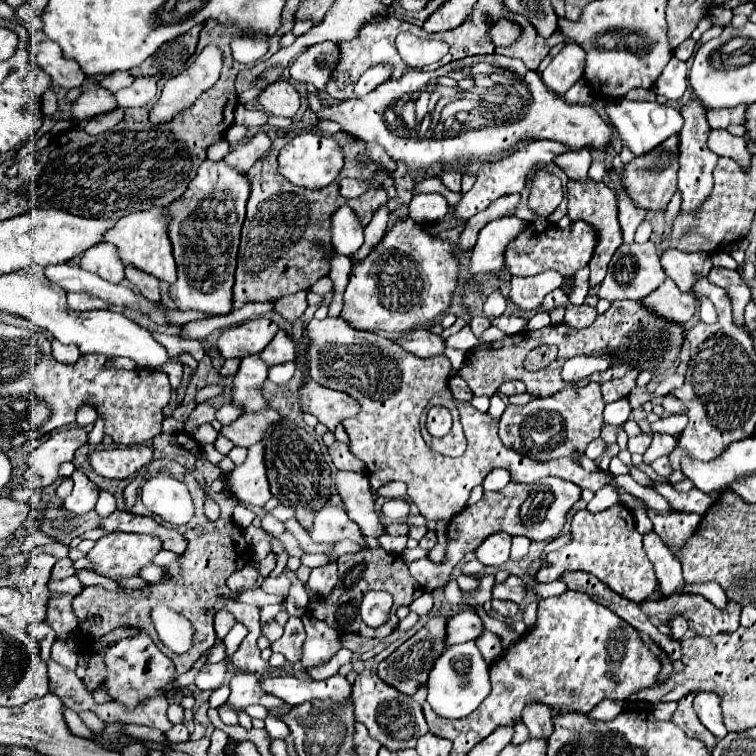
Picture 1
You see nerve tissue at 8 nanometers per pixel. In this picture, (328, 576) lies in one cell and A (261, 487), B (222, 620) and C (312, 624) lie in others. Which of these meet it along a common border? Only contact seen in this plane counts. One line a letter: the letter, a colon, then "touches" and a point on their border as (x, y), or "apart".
A: apart
B: apart
C: apart

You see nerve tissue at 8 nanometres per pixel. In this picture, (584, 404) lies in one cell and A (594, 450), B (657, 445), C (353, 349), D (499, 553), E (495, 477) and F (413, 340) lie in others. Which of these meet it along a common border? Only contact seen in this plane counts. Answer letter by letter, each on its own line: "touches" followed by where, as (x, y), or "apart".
A: touches (588, 444)
B: apart
C: touches (529, 456)
D: apart
E: apart
F: apart

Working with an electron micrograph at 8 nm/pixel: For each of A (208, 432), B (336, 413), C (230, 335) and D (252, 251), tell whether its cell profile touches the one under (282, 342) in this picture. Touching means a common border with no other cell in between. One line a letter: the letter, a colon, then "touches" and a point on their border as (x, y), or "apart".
A: apart
B: apart
C: touches (271, 340)
D: apart

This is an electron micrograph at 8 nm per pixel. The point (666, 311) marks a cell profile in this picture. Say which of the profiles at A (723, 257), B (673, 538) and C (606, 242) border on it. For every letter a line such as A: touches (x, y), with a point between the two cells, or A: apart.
A: apart
B: apart
C: apart

